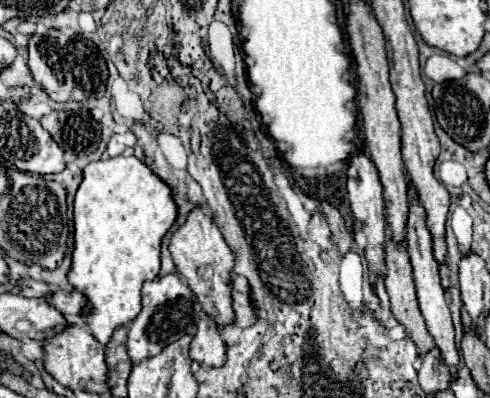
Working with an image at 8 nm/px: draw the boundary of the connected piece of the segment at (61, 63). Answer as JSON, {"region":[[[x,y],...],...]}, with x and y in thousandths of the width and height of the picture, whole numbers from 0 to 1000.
{"region":[[[114,73],[57,98],[57,173],[82,224],[110,254],[167,254],[184,239],[208,244],[220,198],[216,153],[188,103],[167,88],[135,93]]]}

